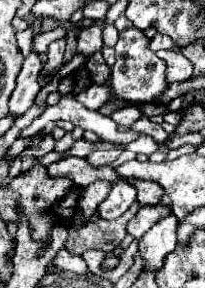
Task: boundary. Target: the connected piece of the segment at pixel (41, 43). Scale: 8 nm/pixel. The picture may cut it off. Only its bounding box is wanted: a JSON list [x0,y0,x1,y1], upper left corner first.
[32,26,67,53]

